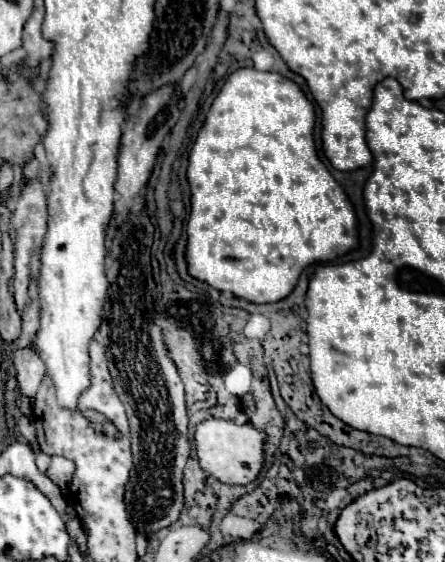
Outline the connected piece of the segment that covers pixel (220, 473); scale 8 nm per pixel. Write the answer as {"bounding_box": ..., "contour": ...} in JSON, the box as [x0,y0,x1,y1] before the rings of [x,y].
{"bounding_box":[194,419,268,485],"contour":[[[208,419],[196,427],[194,437],[200,467],[218,481],[230,485],[248,485],[260,475],[264,467],[264,443],[268,439],[262,429],[254,429],[250,423],[236,425],[228,419]]]}

